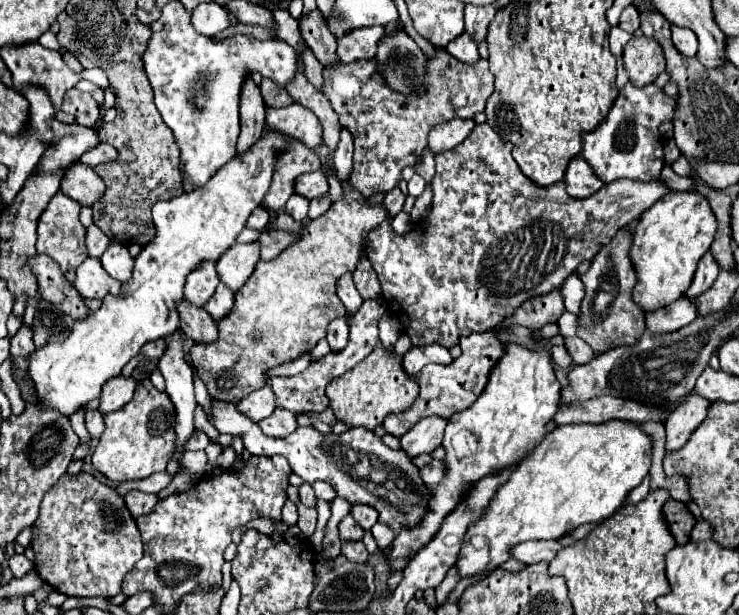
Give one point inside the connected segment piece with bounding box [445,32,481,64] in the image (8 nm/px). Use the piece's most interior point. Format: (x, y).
(462, 48)

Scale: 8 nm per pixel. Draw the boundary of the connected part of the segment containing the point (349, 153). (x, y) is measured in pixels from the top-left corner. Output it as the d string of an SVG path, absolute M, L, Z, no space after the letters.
M343 128L341 140L339 140L335 156L333 156L337 174L339 174L341 180L347 180L349 174L351 174L351 164L353 164L351 158L353 158L353 136L351 136L351 132L347 128Z

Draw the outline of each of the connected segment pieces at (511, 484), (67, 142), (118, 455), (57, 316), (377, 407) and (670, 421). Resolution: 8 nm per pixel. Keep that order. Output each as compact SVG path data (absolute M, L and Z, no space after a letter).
M607 420L603 424L565 424L565 426L557 426L553 432L549 432L541 444L523 458L523 462L517 466L515 470L515 476L509 478L509 482L505 482L503 486L499 486L495 498L491 500L491 508L487 510L487 514L469 526L467 530L467 536L465 536L465 542L463 542L463 550L459 554L459 562L455 564L459 574L461 576L473 576L473 574L479 574L483 570L493 570L497 566L501 566L507 558L509 558L509 550L515 546L515 544L521 544L521 542L527 542L527 540L557 540L557 538L563 538L567 534L571 534L571 530L575 530L577 526L581 524L587 524L587 522L601 522L605 518L609 518L611 514L615 514L615 510L619 510L623 506L623 502L627 500L629 492L641 484L641 480L649 474L649 466L651 466L651 452L653 452L653 438L649 434L645 434L641 430L639 424L635 422L627 422L627 420Z
M57 118L49 120L49 128L53 130L53 140L43 152L43 158L37 164L37 170L59 174L69 168L73 162L101 144L97 128L87 128L79 124L63 124Z
M141 380L135 388L133 400L121 410L105 414L105 432L91 456L93 466L115 482L141 480L153 472L165 470L175 452L175 406L169 394L159 392L151 380Z
M39 300L33 320L33 334L37 348L43 348L49 342L63 342L73 328L73 318L63 314L57 306L47 300Z
M377 346L363 362L359 362L359 366L329 382L329 408L333 408L335 416L349 426L363 426L367 430L375 430L383 424L387 414L405 410L405 406L409 406L419 394L417 380L407 376L401 362L403 356L395 354L395 350Z
M689 396L683 406L679 406L671 416L665 420L665 430L667 430L667 450L681 450L691 434L697 430L697 426L703 422L707 416L709 402L699 396Z

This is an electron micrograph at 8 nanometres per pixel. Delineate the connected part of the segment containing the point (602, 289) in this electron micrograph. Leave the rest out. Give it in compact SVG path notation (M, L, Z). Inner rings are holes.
M621 228L619 234L591 260L591 268L581 276L585 284L585 298L581 302L581 318L577 336L583 338L595 354L603 354L615 346L631 346L639 342L645 332L645 312L633 300L633 288L637 284L637 272L633 270L629 250L633 244L633 234Z

